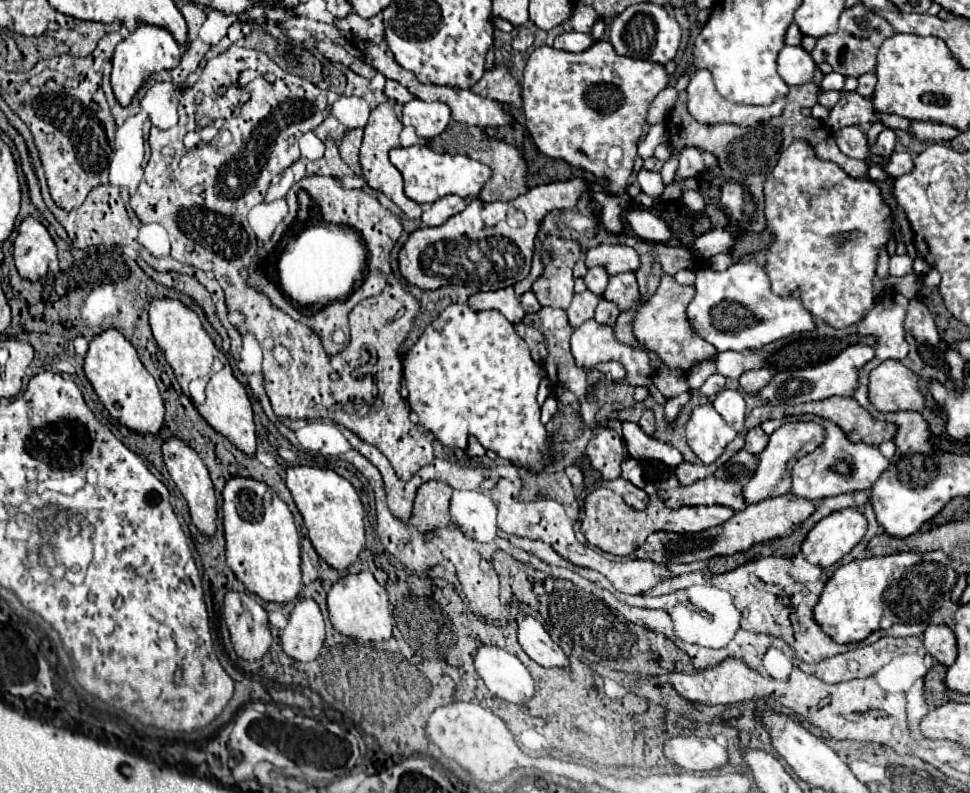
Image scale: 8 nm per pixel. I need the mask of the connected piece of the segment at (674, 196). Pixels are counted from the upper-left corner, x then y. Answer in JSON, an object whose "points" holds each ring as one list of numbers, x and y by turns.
{"points":[[676,179,664,189,664,199,678,201,678,199,682,199,682,193,688,189,698,189,698,181,696,179,680,179,680,181]]}

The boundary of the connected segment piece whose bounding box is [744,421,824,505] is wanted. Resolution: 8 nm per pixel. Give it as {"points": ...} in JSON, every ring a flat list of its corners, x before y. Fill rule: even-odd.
{"points":[[796,421,796,423,786,423,786,425,778,427,770,435,768,447,758,455,758,467,756,467,752,479,748,481,748,485,744,487,746,503,752,505,752,503,758,503,758,501,768,499,768,497,786,495,790,491,790,485,792,485,790,473,792,473,794,463,800,457,812,453,822,441,824,441,824,429,812,421]]}

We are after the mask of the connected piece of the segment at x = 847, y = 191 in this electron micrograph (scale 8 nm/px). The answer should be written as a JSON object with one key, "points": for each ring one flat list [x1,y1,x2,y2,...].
{"points":[[798,139,781,153,774,171,764,183,766,195,766,231,772,235,766,253,766,271,774,295,788,297,800,291,800,301,816,321,824,321,834,329,846,329,858,323,874,307,874,275,880,251,892,239,892,209,884,203,880,187,870,177,852,179,832,161,816,155,814,147]]}

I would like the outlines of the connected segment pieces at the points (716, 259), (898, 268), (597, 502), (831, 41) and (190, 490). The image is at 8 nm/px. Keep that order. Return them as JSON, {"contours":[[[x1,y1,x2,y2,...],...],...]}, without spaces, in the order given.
{"contours":[[[718,253,718,255,714,255,714,257,708,259,708,267,714,269,714,271,724,271,724,269,728,269,730,265,732,265,730,253]],[[908,255,890,257,890,275,908,275,912,273,912,259]],[[652,483,646,485,646,493,650,495,650,505,644,511,636,511,624,503,614,491,610,489,594,489,584,499,584,519,580,525,580,531,584,533,586,541,606,553,612,555,630,555,634,553,650,533,654,531,674,531,674,533,696,533,704,531,708,527,716,527,726,523,734,511,730,507,712,505,712,507,680,507,680,509,668,509,656,493,656,487]],[[862,3,846,9,840,15,840,27,836,33,832,35,824,35,818,39,814,51,812,51,812,59,816,63,830,63,834,71,842,73,844,77,862,77,866,73,872,73,876,69,876,55,880,49,880,43,884,43,884,39,892,37,894,29,888,21,884,21,882,17,874,15,872,11,868,11]],[[176,437,164,441,162,453,164,453,164,463,168,467,168,473,170,473,172,481,176,483,176,487,180,489,182,497,186,499,186,503,190,507,192,523,198,527,198,531,202,535,214,537,214,533,216,533,216,515,218,515,216,513,216,493,214,493,214,485,210,481,206,465,202,463,202,459,198,457,198,453,194,449,190,449,184,441,180,441]]]}

